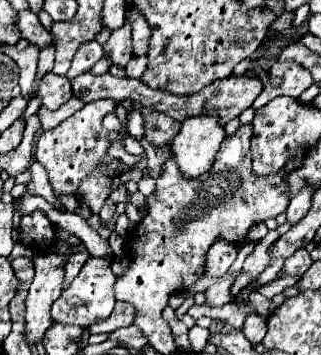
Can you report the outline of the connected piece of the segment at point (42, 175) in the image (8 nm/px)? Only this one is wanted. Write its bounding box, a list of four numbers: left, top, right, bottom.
[27,161,65,211]

